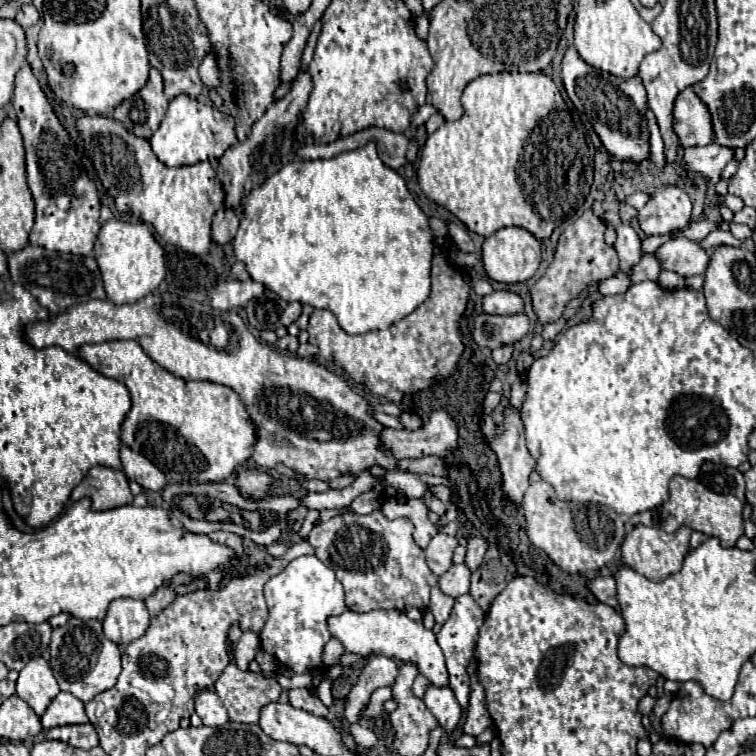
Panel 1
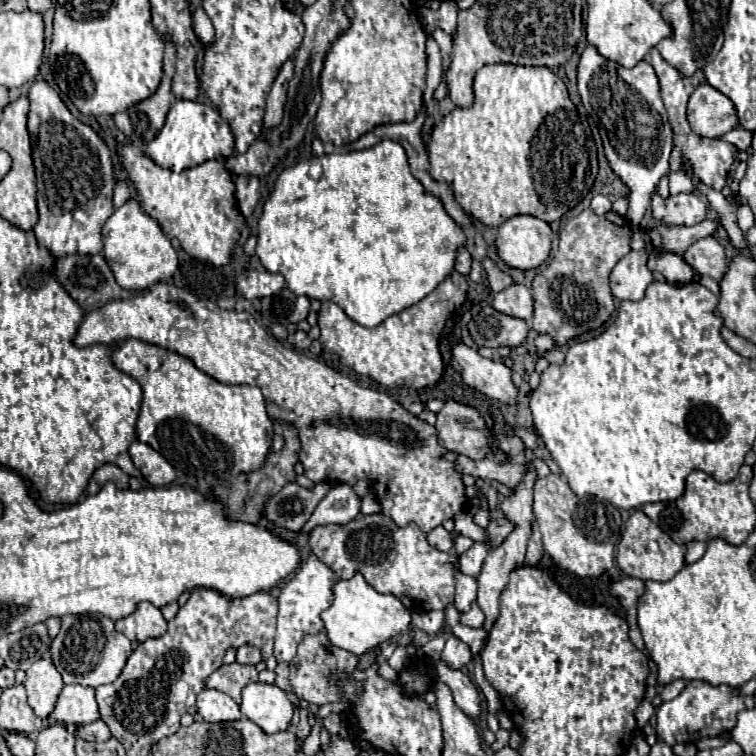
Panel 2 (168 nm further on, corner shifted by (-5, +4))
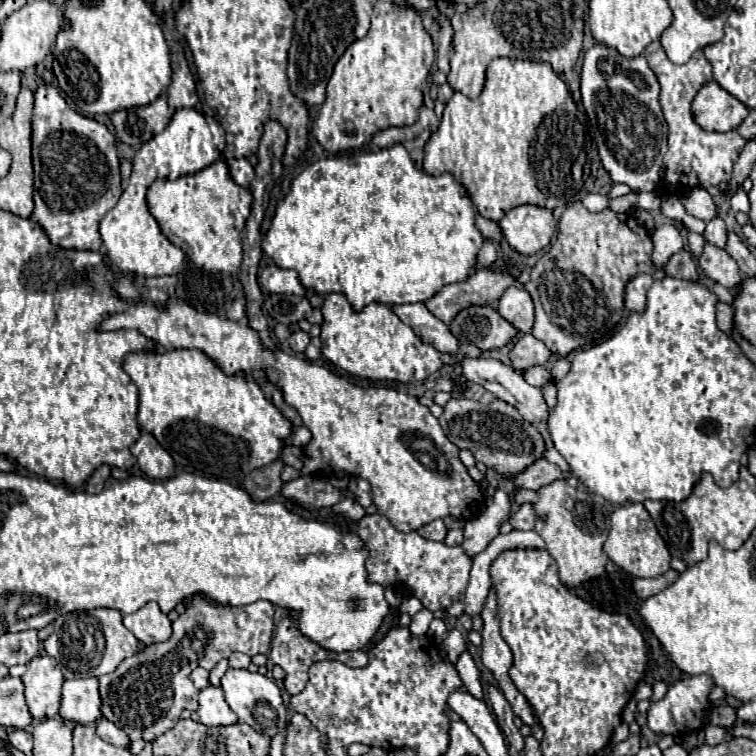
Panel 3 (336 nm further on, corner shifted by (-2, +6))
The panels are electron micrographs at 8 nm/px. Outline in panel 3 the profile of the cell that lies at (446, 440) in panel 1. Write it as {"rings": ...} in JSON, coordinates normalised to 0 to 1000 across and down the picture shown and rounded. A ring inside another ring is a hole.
{"rings":[[[597,528],[586,538],[586,549],[581,552],[581,560],[589,570],[589,575],[602,586],[607,594],[620,594],[626,604],[636,612],[642,612],[647,620],[655,620],[665,631],[676,631],[681,626],[689,626],[697,615],[718,604],[721,586],[716,573],[692,552],[687,544],[668,530],[649,530],[649,533],[634,533],[626,528]]]}

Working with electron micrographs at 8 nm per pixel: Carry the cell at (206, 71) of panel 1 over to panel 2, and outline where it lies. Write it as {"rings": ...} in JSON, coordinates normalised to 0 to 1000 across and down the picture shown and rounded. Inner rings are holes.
{"rings":[[[259,9],[254,17],[254,33],[257,33],[257,44],[267,52],[270,60],[275,60],[278,54],[283,54],[283,36],[278,30],[278,25],[272,22],[267,9]]]}

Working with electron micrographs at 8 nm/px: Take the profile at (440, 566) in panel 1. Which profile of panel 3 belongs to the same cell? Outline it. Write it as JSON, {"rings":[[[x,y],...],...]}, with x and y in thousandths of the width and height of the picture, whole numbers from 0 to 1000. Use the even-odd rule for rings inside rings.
{"rings":[[[575,687],[575,689],[565,692],[565,694],[560,694],[557,700],[552,700],[552,705],[560,708],[562,713],[567,713],[567,716],[589,716],[591,697],[586,694],[583,687]]]}

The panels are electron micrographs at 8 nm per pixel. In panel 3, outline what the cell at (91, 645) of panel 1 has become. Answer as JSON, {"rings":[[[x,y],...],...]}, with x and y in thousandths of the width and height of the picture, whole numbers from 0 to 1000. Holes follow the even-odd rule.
{"rings":[[[123,806],[89,811],[70,821],[70,837],[57,848],[60,861],[78,877],[86,898],[112,898],[112,896],[134,896],[149,890],[155,880],[181,864],[179,840],[165,832],[160,824],[160,811],[152,806]]]}

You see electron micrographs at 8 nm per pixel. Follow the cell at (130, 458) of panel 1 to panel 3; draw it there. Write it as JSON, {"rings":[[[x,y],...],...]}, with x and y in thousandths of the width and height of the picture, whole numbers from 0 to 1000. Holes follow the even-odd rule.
{"rings":[[[189,570],[187,578],[173,589],[173,599],[197,634],[224,634],[231,623],[226,602],[205,583],[200,573]]]}

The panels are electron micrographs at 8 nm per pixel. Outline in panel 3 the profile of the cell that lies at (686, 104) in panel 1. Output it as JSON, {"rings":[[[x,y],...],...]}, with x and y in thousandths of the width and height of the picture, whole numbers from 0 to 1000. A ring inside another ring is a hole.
{"rings":[[[938,107],[922,120],[914,136],[914,147],[925,168],[933,173],[956,176],[978,168],[991,144],[959,118],[954,118],[946,107]]]}

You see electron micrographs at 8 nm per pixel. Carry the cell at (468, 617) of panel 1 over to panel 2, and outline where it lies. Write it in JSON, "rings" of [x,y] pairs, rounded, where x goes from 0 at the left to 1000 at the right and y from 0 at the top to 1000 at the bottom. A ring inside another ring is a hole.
{"rings":[[[627,798],[619,811],[611,811],[611,813],[608,813],[608,819],[611,819],[614,827],[632,832],[632,829],[638,829],[638,824],[640,824],[640,811],[638,811],[638,806]]]}

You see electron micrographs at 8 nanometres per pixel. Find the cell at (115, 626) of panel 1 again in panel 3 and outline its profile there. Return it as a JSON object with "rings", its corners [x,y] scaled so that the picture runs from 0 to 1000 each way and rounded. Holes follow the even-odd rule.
{"rings":[[[194,798],[181,811],[165,813],[163,827],[192,853],[221,848],[226,843],[226,821],[208,798]]]}

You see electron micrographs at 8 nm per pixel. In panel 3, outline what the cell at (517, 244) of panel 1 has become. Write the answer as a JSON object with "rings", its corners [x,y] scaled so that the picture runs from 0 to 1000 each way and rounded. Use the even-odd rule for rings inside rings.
{"rings":[[[689,271],[676,276],[663,292],[665,316],[689,337],[708,337],[721,329],[734,306],[734,290],[726,276]]]}

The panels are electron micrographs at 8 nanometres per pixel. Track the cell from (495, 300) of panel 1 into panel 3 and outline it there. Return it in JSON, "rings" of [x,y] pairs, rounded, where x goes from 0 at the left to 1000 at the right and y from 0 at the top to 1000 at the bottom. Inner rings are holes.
{"rings":[[[673,380],[663,396],[660,409],[665,422],[671,422],[687,440],[702,440],[705,433],[705,398],[694,382]]]}

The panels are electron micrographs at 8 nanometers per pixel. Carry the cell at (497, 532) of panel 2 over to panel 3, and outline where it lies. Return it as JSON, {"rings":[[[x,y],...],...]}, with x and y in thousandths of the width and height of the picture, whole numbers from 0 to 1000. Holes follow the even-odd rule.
{"rings":[[[689,668],[673,687],[679,700],[705,700],[708,694],[708,679],[705,679],[705,668]]]}

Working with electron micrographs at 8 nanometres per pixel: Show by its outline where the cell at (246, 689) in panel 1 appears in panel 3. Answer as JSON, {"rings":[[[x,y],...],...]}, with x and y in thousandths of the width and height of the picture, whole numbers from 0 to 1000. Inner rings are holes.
{"rings":[[[261,882],[255,890],[253,890],[253,901],[261,911],[269,911],[269,909],[276,909],[276,888],[269,885],[269,882]]]}

